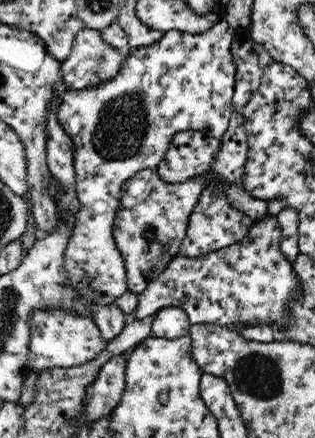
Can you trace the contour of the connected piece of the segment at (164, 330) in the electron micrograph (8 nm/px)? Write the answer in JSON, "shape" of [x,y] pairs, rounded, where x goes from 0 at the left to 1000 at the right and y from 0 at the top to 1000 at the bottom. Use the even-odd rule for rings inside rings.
{"shape":[[[556,699],[514,703],[492,717],[479,767],[556,776],[568,769],[594,767],[606,744],[606,735],[594,724],[594,712],[578,703],[562,703]]]}

